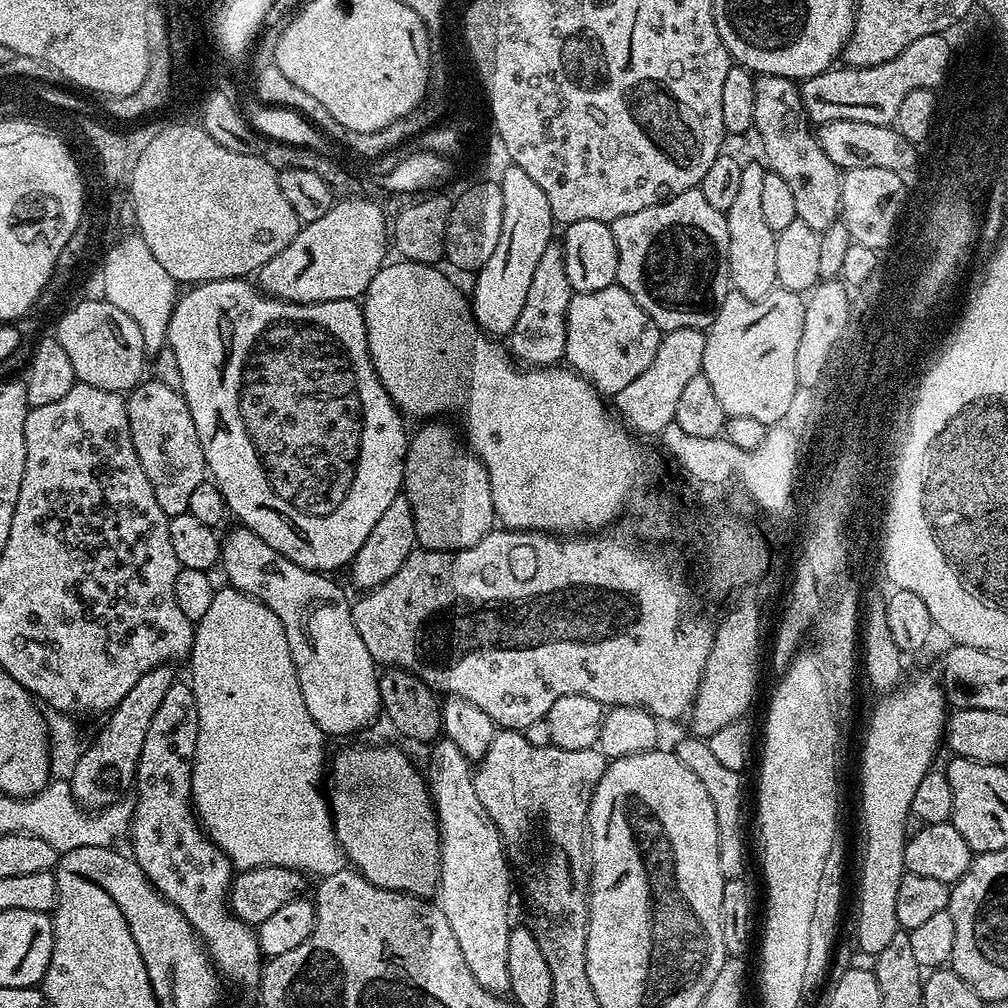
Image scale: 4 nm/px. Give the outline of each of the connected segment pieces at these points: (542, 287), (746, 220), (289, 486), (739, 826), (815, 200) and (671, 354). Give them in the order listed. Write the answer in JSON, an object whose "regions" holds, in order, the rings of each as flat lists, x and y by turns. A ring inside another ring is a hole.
{"regions":[[[550,243,534,270,534,282,530,282,530,290,526,293,526,306,522,306,522,314,518,314,518,322,514,322,514,330,510,333,511,355,521,365,556,366,564,360,568,307,573,295,566,274,564,249,559,243]],[[750,162,744,164,740,188,726,214,730,230,730,254,728,255,730,284,735,291,741,292,751,300,760,300,777,287,774,270,776,233,770,230,766,222,766,214,762,210,762,178,766,168,763,163,760,164,750,164]],[[222,279,197,283,189,287,188,293,181,295,172,309,169,320,167,347,176,359,176,368,180,371,179,391,184,393,184,401,194,418,194,430,198,430,198,442,211,479,215,480,222,498,228,503,229,513,237,516,239,523,249,528,266,546,274,546,278,554,290,558,311,572,335,573,335,568,351,565,358,554,362,542,378,518,382,518,386,506,401,495,404,487,404,455,408,449,409,429,404,429,405,417,386,394,382,382,372,365,368,353,366,322,363,307,354,300,331,300,313,304,292,304,288,300,279,300,265,296,251,279]],[[691,734,685,736,685,740,680,740,674,745,675,754,683,764,690,766,690,770,694,770,694,774,698,774,698,779,706,786,706,794,710,794,710,802,714,802,714,818,718,818,718,867,722,869,725,880,739,880,745,875,744,796,740,793,741,773,729,770,726,766,722,766,722,761,710,750,707,739]],[[756,76,754,86,754,132,764,143,767,167,777,172,794,194,796,218,810,230,823,232,837,223,840,216,841,169,826,158,817,133,808,118,800,97,800,84,781,76]],[[687,328,663,333,654,362,650,362,650,366,646,366,646,370,638,374,630,386,626,386,626,390,614,397,614,408,619,419,641,437,655,437,663,432,676,419,678,401,684,387,703,373,702,354,706,354,706,335,701,329]]]}

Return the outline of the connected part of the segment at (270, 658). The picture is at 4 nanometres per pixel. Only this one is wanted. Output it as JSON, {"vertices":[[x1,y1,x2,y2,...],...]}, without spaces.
{"vertices":[[231,586,221,587,214,594,214,602,210,602,206,614,195,621,192,633,192,651,186,664,192,667,190,683,194,702,198,706,198,738,194,746,192,759,192,807,208,837,228,856,233,869,261,868,262,866,282,866,294,868,298,872,323,878,341,871,345,867,346,857,336,840,336,831,332,829,332,814,326,792,320,789,320,779,326,776,326,756,324,760,324,731,310,718,310,710,306,710,306,702,302,699,302,686,298,686,298,674,294,670,294,658,290,658,290,642,286,642,286,630,282,622,278,622,278,614,270,610,260,600,247,596,245,592]]}

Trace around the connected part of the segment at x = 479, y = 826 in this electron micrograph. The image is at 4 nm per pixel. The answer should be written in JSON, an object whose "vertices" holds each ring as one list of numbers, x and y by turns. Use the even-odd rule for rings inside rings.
{"vertices":[[447,738,437,739,429,748,426,783,440,826,438,903,478,986,504,994,510,986,506,961,514,927,513,921,508,921,508,907,512,904,510,857,496,823,486,814,486,806,478,802,472,781,474,768,466,754]]}

